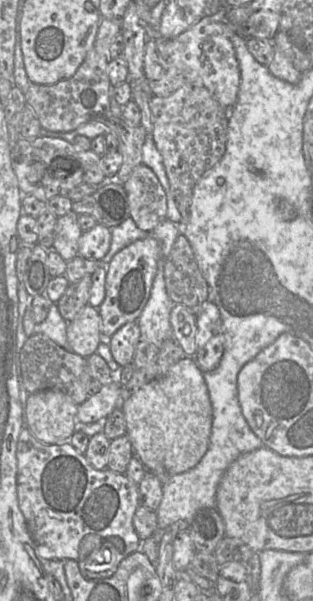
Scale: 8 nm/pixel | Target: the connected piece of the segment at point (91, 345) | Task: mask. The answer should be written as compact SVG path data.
M85 305L76 317L67 322L67 340L73 352L88 358L96 352L100 341L100 314L98 308Z

